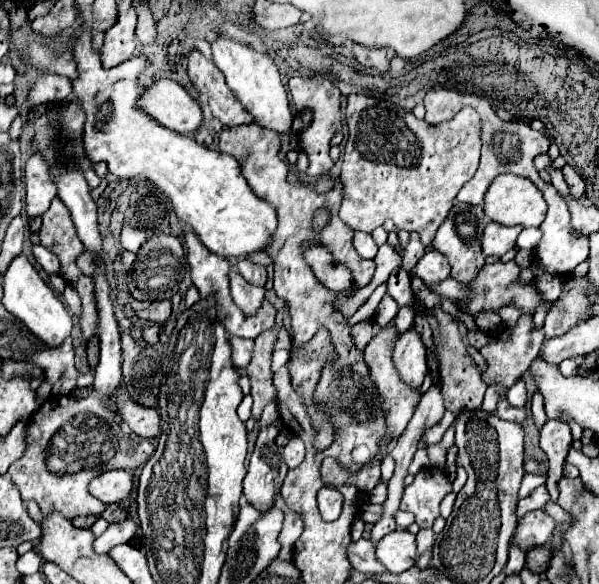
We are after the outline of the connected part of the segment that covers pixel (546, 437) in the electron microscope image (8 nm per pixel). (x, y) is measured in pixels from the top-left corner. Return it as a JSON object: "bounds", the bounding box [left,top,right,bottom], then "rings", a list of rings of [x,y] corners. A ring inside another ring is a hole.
{"bounds":[541,421,571,501],"rings":[[[547,421],[541,429],[541,449],[545,451],[549,459],[549,479],[547,489],[552,501],[559,496],[557,483],[563,475],[563,463],[567,457],[567,451],[571,447],[571,429],[567,423],[561,421]]]}

